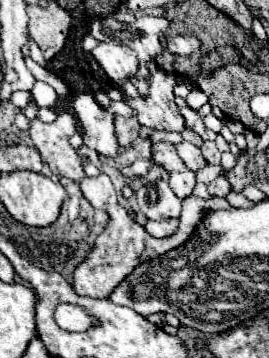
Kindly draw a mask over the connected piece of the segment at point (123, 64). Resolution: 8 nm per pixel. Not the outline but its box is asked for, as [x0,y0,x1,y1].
[91,43,137,83]

